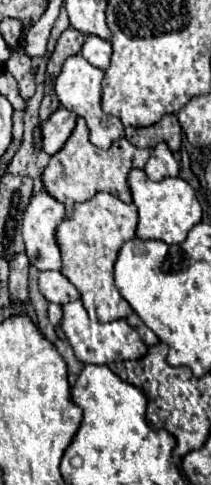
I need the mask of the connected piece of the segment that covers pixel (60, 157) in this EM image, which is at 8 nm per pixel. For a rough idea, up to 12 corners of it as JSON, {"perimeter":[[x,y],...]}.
{"perimeter":[[84,118],[44,168],[44,188],[66,206],[98,192],[132,202],[126,176],[150,148],[126,138],[108,150]]}

